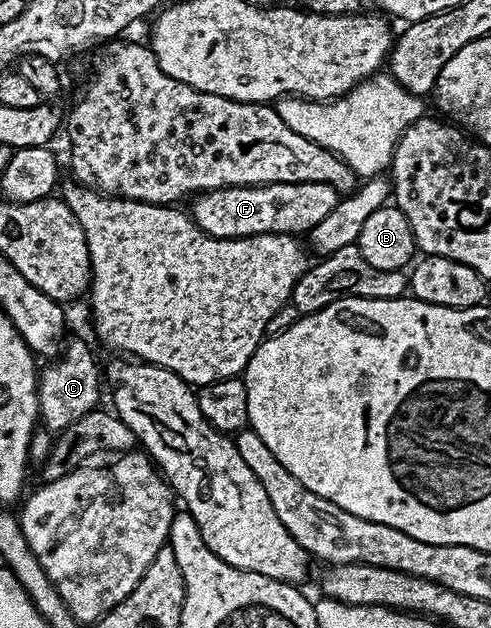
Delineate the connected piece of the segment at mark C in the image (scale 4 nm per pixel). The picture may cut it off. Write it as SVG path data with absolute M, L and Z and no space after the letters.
M71 337L60 346L59 355L42 364L37 374L37 415L40 424L53 435L61 433L71 423L75 423L75 419L83 419L83 415L102 404L102 366L101 369L97 366L97 361L83 338Z

